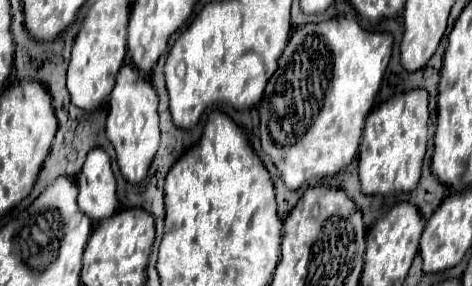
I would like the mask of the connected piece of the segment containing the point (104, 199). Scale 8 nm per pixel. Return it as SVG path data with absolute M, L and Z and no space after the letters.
M97 147L91 149L87 161L77 175L79 187L79 209L91 219L101 221L111 217L117 211L117 195L115 195L115 177L111 171L109 155Z

